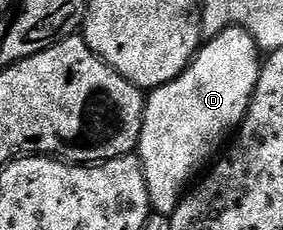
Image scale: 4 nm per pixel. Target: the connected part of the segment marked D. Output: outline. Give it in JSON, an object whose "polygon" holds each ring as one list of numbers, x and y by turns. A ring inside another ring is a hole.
{"polygon":[[224,29,219,36,208,38,202,44,193,62,171,83,160,85,148,94,141,142,137,145,135,153,141,159,143,175,147,179,149,208,154,214,173,214,177,210,177,204,190,188,191,182,202,172,201,165,208,166,218,156,222,146,230,140,231,134,247,115,262,64,262,50,257,48,255,39,247,30]]}

